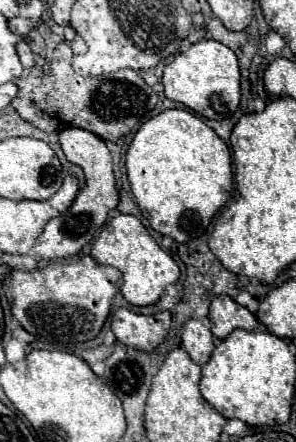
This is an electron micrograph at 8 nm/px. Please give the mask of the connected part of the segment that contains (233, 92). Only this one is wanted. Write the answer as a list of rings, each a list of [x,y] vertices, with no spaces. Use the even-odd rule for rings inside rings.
[[[203,39],[177,55],[163,71],[165,97],[183,103],[207,119],[227,119],[239,105],[239,63],[235,53],[213,39]]]

